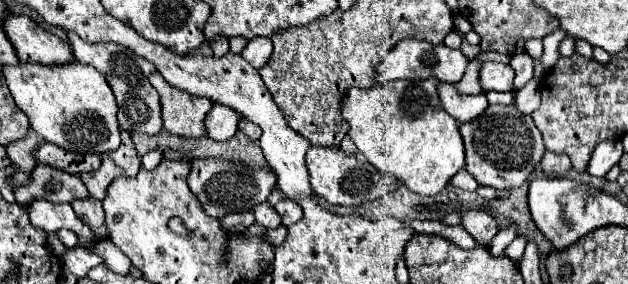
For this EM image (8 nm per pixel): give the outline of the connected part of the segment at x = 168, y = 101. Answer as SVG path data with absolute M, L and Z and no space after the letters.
M153 72L149 80L161 96L163 128L177 136L205 136L203 118L211 110L213 102L203 96L189 96L189 92L181 88L173 88L159 72Z

